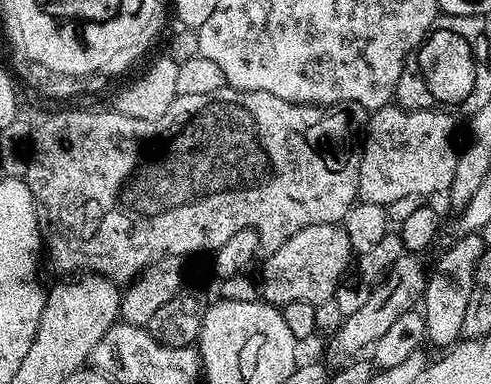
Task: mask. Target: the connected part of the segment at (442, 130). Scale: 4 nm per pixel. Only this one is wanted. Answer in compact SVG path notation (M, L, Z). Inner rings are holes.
M390 104L372 111L363 134L361 163L359 164L360 201L387 207L393 200L403 196L420 195L428 199L432 194L444 195L455 176L458 147L453 147L453 118L449 112L439 110L405 110L402 106Z

